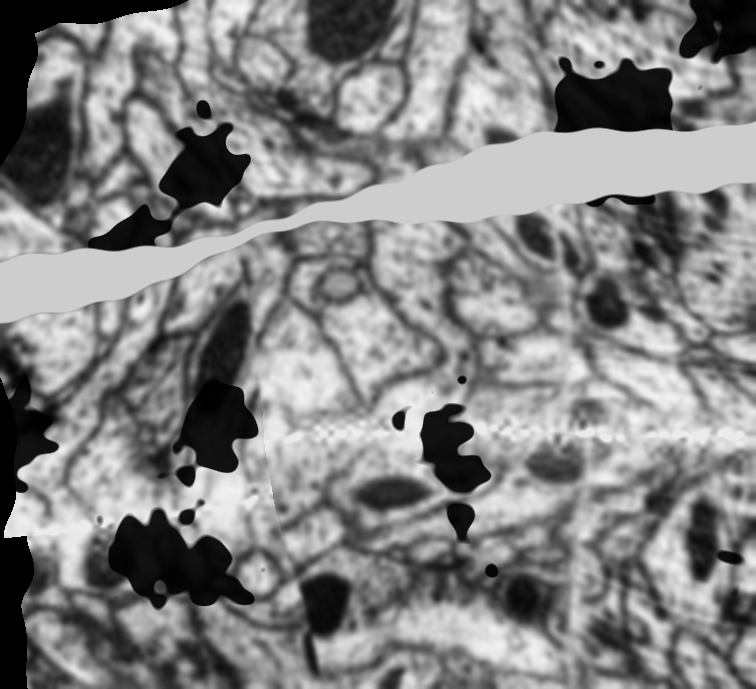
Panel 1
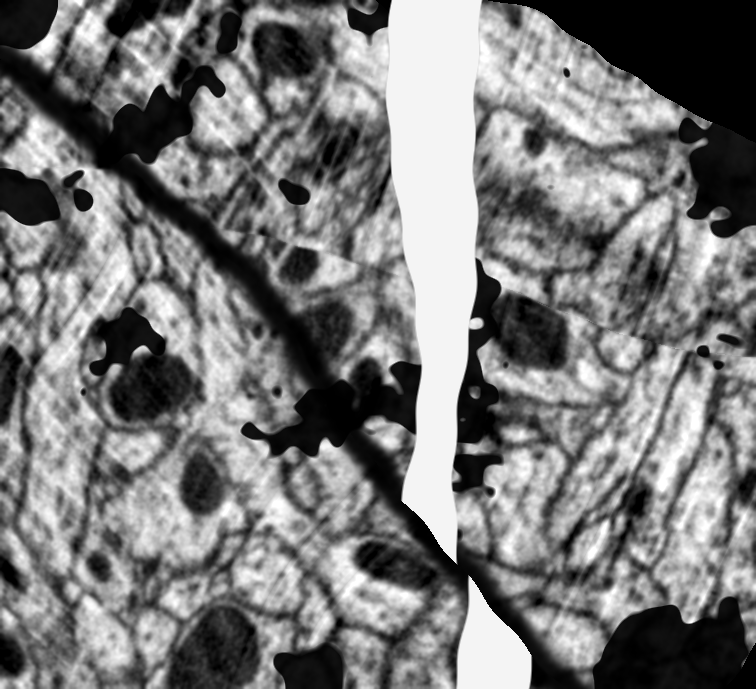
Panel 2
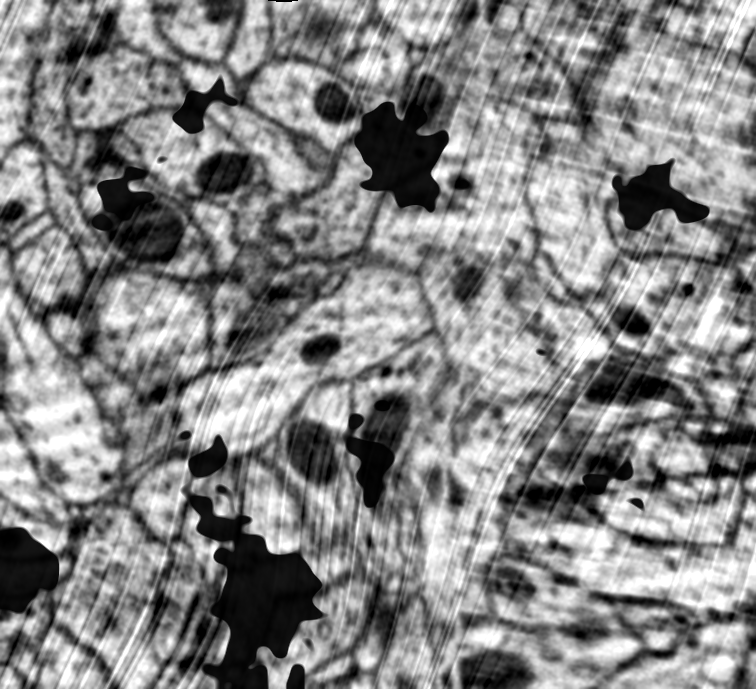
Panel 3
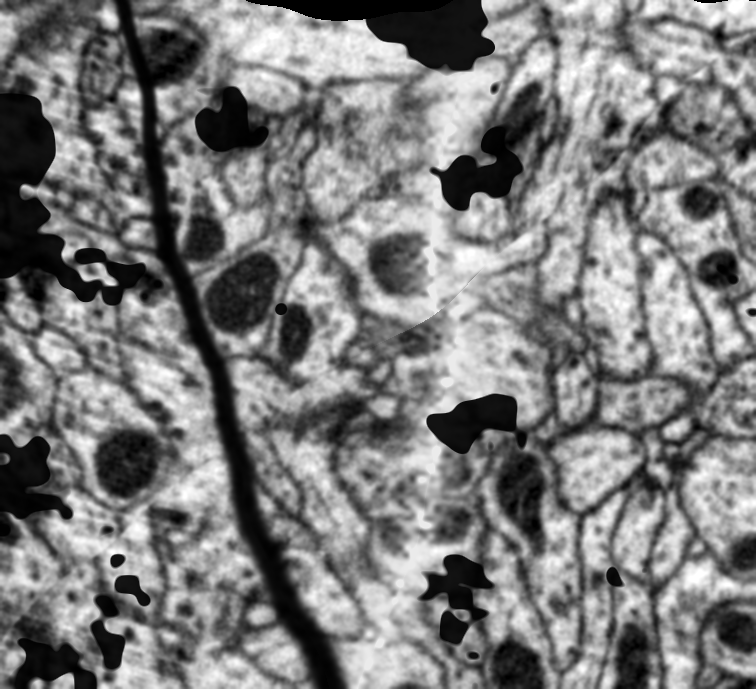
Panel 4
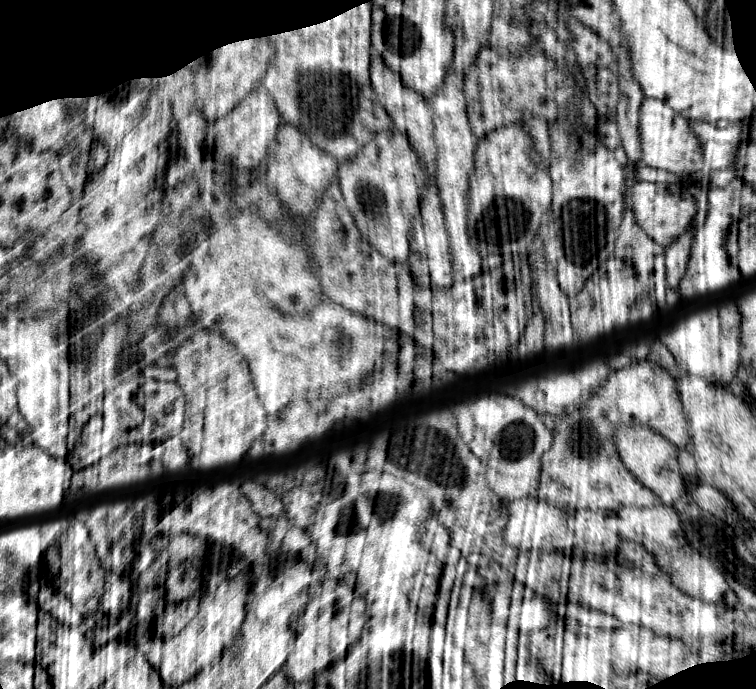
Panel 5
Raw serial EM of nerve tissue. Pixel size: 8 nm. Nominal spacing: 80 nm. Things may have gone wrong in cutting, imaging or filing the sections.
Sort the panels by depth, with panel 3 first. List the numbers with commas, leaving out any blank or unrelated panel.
3, 5, 4, 2, 1

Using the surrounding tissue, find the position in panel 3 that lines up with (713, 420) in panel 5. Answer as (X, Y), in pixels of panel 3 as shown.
(124, 527)

